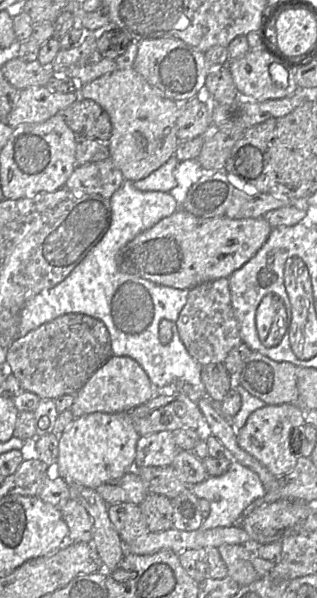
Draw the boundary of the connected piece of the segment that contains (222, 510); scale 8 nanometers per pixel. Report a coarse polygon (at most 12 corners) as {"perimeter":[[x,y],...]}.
{"perimeter":[[234,460],[192,485],[210,503],[201,530],[230,527],[265,495],[259,476]]}

